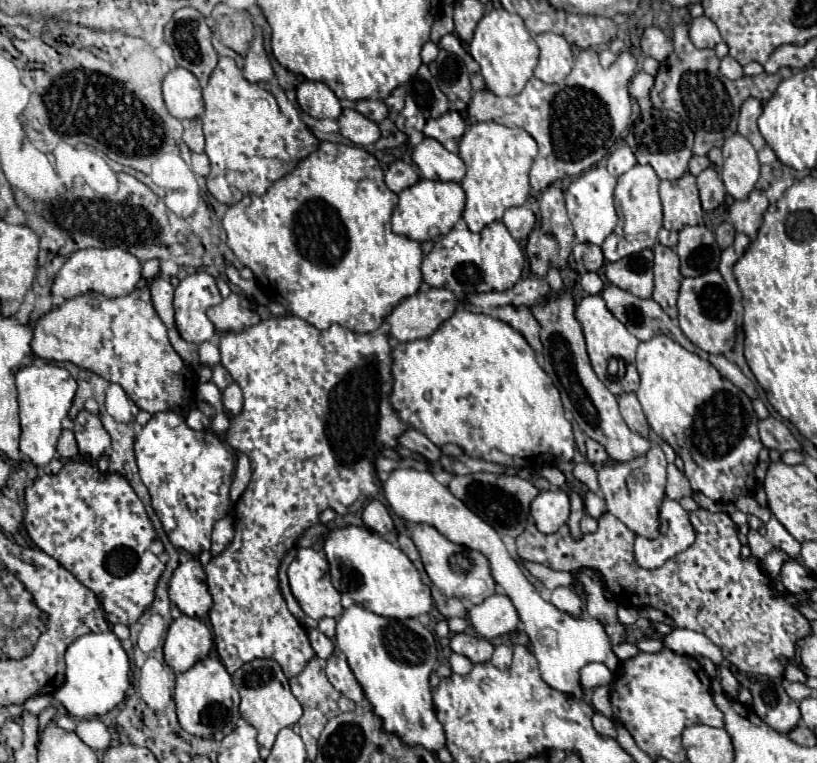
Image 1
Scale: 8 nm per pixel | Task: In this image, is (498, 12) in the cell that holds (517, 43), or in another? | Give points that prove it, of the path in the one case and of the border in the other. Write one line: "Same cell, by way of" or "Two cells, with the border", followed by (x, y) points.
Same cell, by way of (503, 18)

